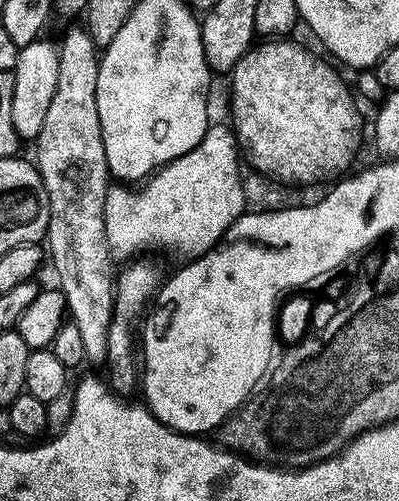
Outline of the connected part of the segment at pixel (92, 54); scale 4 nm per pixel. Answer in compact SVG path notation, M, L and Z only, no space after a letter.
M72 27L64 35L64 40L59 40L58 50L60 56L58 57L58 89L54 89L54 97L50 101L50 110L46 112L46 121L42 121L42 133L38 133L38 137L34 141L34 147L36 147L36 156L34 156L34 162L36 168L40 170L40 176L42 177L42 185L46 185L46 197L48 198L48 208L50 209L50 217L48 218L48 233L46 236L46 251L50 256L50 263L52 259L52 267L56 270L56 275L60 278L60 283L58 283L58 289L64 294L64 300L68 306L67 314L70 316L70 322L74 325L78 325L78 329L82 332L82 342L86 344L86 360L89 364L100 363L103 364L107 360L108 354L106 353L106 337L108 336L108 330L110 329L110 321L112 320L112 293L114 290L114 256L112 250L108 247L108 242L106 241L106 217L104 216L104 206L106 205L106 193L108 192L110 186L110 176L108 173L108 162L106 161L106 149L102 145L102 125L98 121L98 69L100 68L100 55L98 54L98 48L96 42L90 37L90 33L83 27Z

